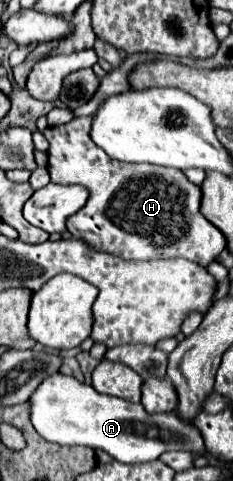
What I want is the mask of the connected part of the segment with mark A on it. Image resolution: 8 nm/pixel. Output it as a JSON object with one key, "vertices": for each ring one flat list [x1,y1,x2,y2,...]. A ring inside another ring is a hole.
{"vertices":[[61,371,45,377,29,397,29,415,35,431,57,445,83,445,101,449,121,463,145,463,165,451,183,449,195,457,205,453,199,429,183,423,177,413,149,415,143,405,129,403,121,397,97,393,91,385,77,381]]}

